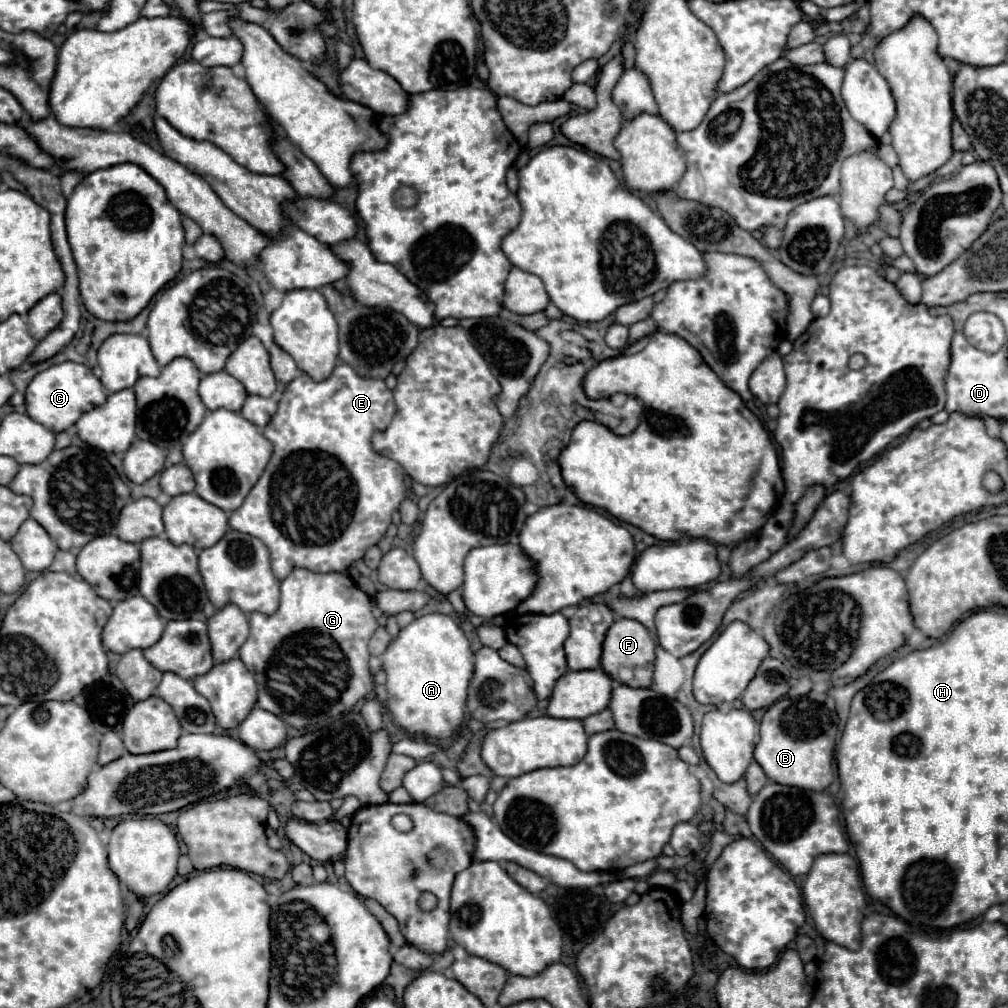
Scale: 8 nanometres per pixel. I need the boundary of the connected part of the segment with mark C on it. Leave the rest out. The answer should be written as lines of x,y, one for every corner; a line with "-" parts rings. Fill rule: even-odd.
62,362
54,364
42,372
38,372
26,388
26,410
30,418
42,422
54,434
70,428
86,410
100,406
106,402
106,390
102,382
92,374
90,368
78,362

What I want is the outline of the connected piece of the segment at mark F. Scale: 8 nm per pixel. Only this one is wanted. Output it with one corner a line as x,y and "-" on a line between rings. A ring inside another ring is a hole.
618,618
610,630
606,632
606,638
602,642
602,670
606,674
610,674
614,680
628,684
632,688
650,688
652,684
652,672
654,672
654,650
656,644
650,638
650,632
646,626
642,626
638,620
630,620
630,618
-
620,668
626,668
626,676
622,676

